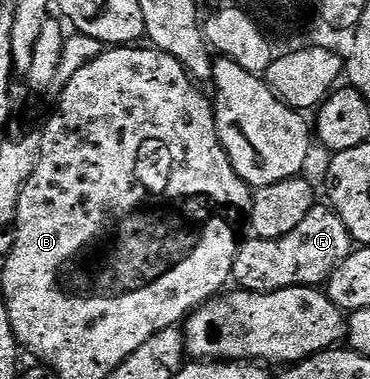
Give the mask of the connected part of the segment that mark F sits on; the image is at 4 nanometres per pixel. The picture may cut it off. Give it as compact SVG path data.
M323 202L316 203L315 208L309 210L309 214L305 214L305 219L290 234L272 240L250 239L244 239L240 243L231 271L231 280L239 283L236 285L245 292L276 292L286 288L313 288L326 285L335 267L353 251L353 241L349 230L345 230L345 222L341 222L337 213Z

